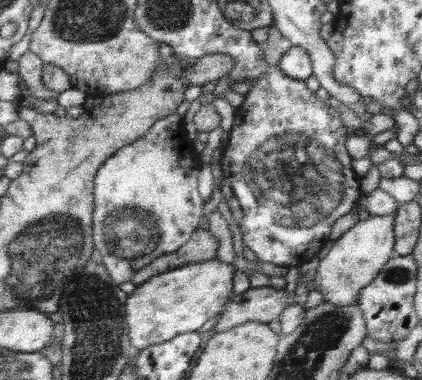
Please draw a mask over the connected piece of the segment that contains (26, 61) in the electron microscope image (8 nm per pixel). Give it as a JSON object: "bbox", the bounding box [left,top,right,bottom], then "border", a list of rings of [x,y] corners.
{"bbox":[18,49,62,100],"border":[[[29,49],[18,59],[19,74],[26,86],[33,90],[34,97],[41,100],[59,99],[62,91],[53,91],[44,84],[44,64],[41,57]]]}

